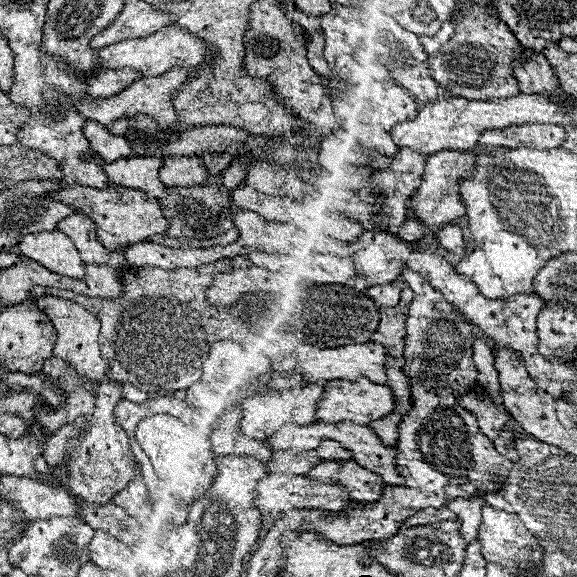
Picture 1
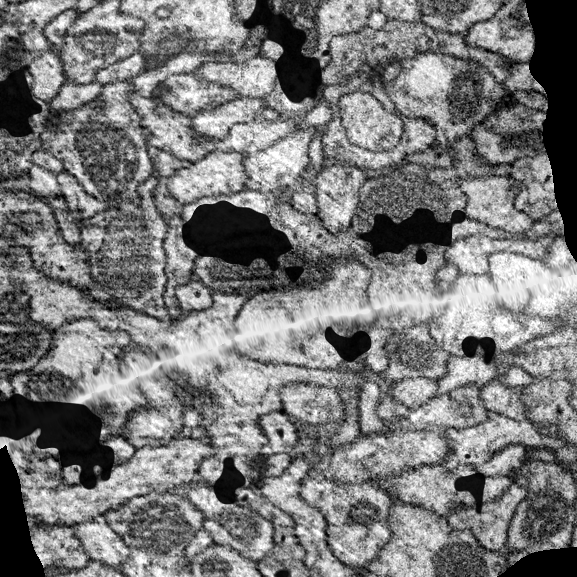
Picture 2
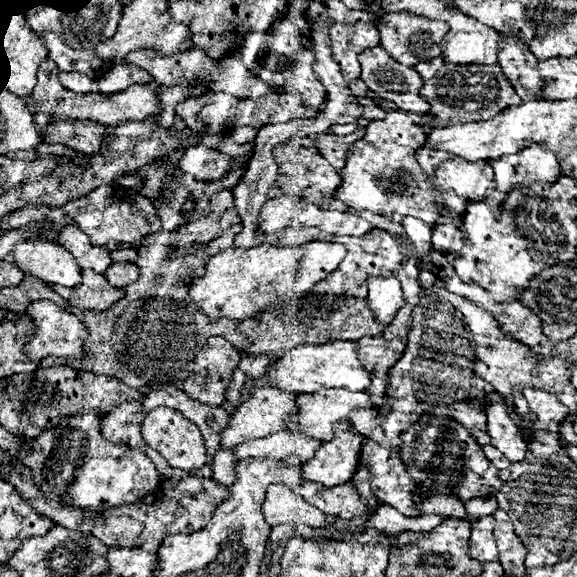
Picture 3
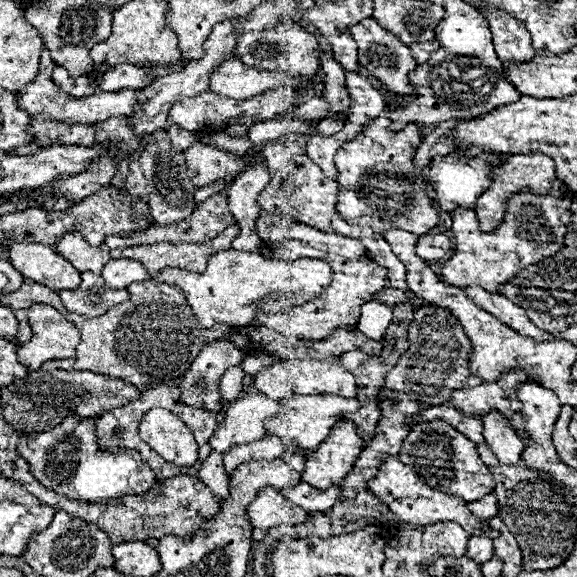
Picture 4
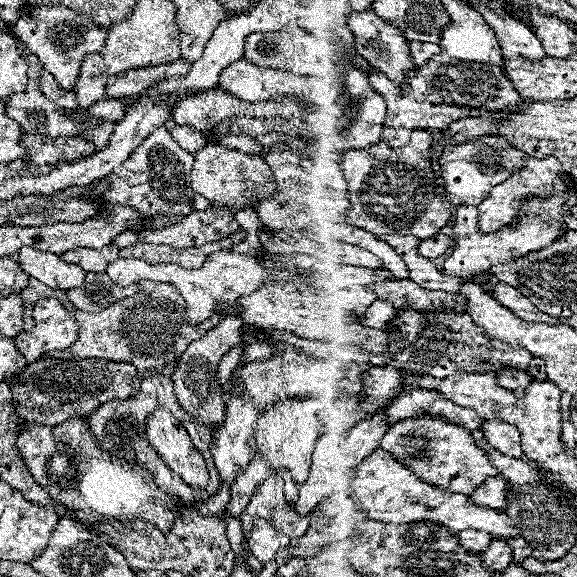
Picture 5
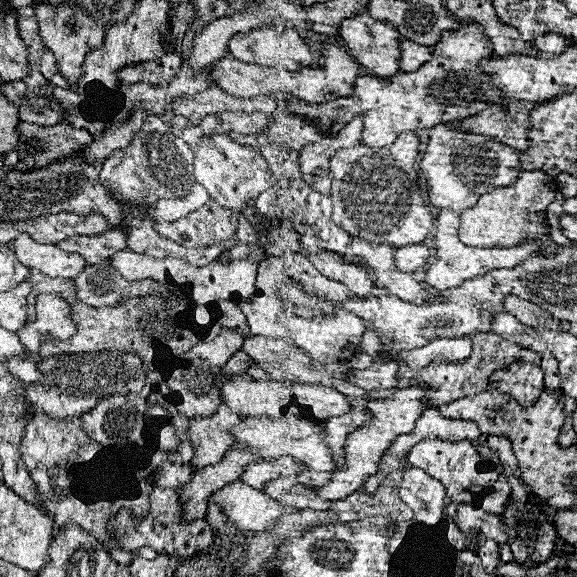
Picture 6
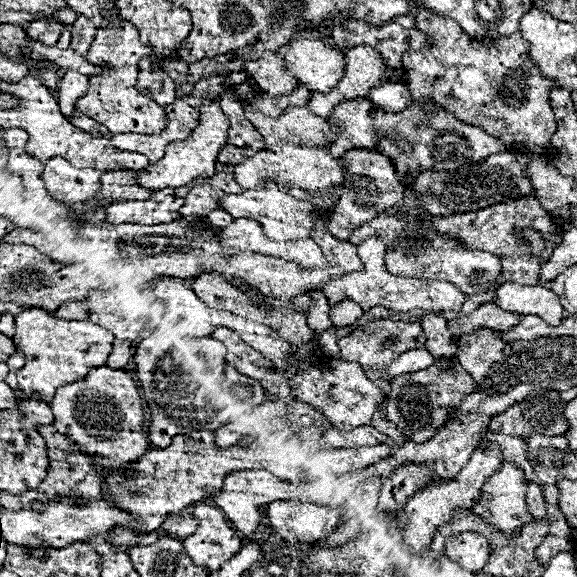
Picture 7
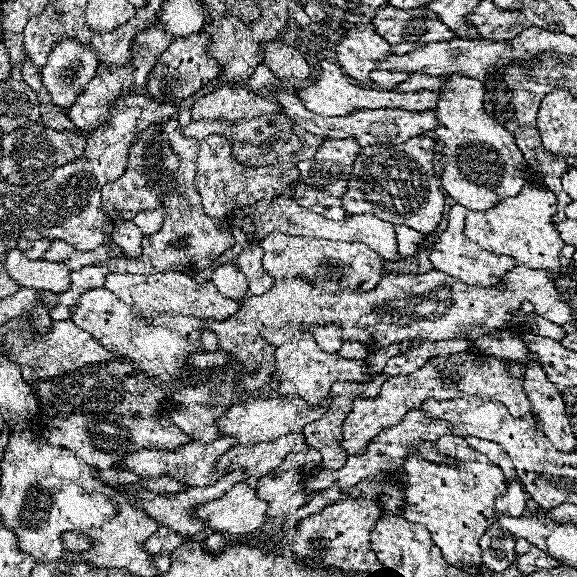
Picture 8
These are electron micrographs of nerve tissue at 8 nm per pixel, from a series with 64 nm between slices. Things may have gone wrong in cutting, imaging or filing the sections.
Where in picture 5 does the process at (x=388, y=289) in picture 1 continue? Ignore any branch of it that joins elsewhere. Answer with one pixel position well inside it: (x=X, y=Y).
(x=379, y=315)

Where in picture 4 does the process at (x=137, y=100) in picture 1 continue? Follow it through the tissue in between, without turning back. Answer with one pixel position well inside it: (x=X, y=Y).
(x=44, y=98)

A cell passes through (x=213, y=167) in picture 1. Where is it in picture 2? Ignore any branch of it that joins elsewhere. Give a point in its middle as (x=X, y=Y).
(x=388, y=409)

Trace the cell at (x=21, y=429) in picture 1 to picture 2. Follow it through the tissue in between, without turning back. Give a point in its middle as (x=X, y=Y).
(x=534, y=100)

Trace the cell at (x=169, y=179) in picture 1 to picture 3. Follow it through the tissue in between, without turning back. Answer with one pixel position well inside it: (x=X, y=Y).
(x=205, y=165)

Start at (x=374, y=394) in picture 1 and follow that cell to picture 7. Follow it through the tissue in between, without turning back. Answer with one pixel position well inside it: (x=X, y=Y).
(x=297, y=126)

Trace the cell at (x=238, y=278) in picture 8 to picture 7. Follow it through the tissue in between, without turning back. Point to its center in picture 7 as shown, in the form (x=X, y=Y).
(x=346, y=313)

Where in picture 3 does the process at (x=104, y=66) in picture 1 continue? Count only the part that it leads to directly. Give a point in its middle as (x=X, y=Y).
(x=230, y=74)

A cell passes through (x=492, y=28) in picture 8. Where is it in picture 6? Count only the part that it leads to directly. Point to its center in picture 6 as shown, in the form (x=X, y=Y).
(x=533, y=16)

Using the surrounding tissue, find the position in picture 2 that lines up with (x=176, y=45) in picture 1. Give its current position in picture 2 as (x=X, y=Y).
(x=447, y=500)

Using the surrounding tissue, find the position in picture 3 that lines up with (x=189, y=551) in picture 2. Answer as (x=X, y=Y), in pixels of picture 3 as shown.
(x=444, y=63)

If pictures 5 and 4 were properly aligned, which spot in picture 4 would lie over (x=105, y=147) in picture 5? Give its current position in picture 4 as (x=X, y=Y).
(x=103, y=140)

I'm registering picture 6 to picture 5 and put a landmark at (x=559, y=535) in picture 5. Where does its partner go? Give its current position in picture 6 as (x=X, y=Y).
(x=538, y=543)

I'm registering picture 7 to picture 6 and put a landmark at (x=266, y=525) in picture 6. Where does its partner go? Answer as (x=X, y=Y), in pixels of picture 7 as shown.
(x=286, y=44)

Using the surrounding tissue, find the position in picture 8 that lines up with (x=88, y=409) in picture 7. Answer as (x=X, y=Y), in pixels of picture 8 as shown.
(x=489, y=169)

